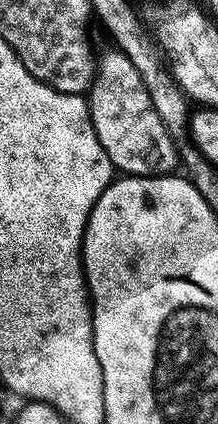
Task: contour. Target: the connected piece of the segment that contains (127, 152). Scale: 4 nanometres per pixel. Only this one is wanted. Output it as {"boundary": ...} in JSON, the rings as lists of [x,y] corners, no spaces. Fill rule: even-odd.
{"boundary":[[[110,47],[106,57],[99,61],[97,58],[88,90],[90,115],[96,138],[119,174],[131,177],[161,177],[173,174],[180,165],[178,145],[171,139],[160,115],[156,115],[156,107],[152,107],[152,99],[148,99],[148,91],[144,87],[140,71],[136,71],[136,67],[132,67],[132,59],[118,52],[117,48]],[[105,77],[110,77],[110,85],[101,85],[98,82]]]}

